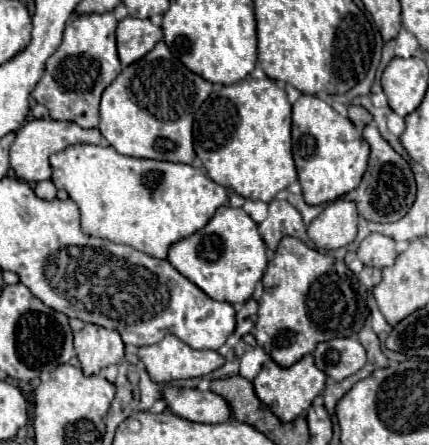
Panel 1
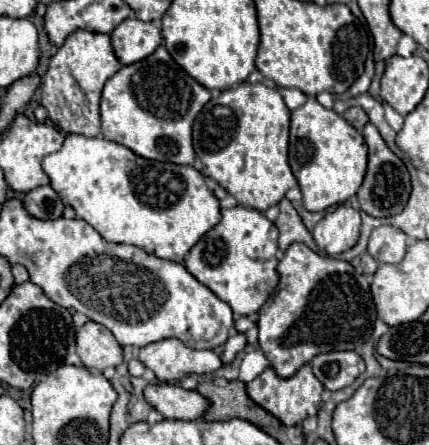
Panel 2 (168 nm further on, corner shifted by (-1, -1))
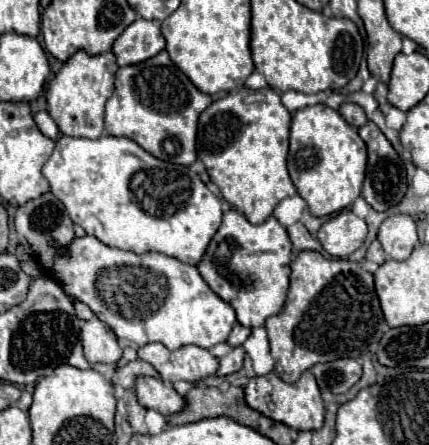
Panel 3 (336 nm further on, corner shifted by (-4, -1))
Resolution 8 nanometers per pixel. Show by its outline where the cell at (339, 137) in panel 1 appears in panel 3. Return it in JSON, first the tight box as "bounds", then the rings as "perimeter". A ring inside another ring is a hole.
{"bounds":[288,104,366,216],"perimeter":[[[314,104],[298,110],[290,126],[288,172],[306,200],[312,216],[330,216],[348,208],[362,192],[366,172],[366,144],[358,132],[326,104]]]}

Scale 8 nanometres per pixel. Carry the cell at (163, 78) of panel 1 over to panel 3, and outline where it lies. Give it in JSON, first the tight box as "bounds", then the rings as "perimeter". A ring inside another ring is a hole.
{"bounds":[106,50,210,166],"perimeter":[[[162,50],[146,62],[118,68],[114,94],[106,102],[106,132],[138,142],[160,160],[190,166],[196,162],[198,116],[210,104],[210,96],[200,92]]]}

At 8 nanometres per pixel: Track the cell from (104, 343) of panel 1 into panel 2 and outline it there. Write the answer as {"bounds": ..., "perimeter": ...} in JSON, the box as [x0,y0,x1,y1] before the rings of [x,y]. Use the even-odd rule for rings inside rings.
{"bounds":[77,320,123,372],"perimeter":[[[91,320],[77,330],[77,354],[93,372],[103,372],[123,362],[123,348],[115,342],[115,336],[105,326]]]}

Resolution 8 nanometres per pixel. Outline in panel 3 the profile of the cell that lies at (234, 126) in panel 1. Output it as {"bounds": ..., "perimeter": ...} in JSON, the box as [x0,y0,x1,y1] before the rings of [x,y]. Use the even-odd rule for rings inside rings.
{"bounds":[196,88,296,224],"perimeter":[[[240,88],[212,102],[198,120],[196,148],[210,180],[220,188],[222,198],[230,202],[252,224],[272,216],[282,198],[294,196],[296,188],[288,176],[288,132],[292,114],[282,106],[280,94],[272,88]]]}

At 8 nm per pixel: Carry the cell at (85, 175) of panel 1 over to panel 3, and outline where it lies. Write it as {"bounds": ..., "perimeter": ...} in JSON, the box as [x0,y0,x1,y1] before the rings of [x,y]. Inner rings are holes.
{"bounds":[42,136,222,266],"perimeter":[[[62,136],[56,140],[54,154],[44,164],[42,174],[50,182],[50,192],[66,206],[74,224],[82,226],[88,236],[120,250],[136,254],[160,252],[196,266],[204,258],[204,252],[222,222],[222,200],[206,188],[196,172],[154,158],[130,138],[100,136],[90,140]]]}

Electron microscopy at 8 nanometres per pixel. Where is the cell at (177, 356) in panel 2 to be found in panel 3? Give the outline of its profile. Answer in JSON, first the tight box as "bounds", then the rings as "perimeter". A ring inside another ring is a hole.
{"bounds":[138,342,218,382],"perimeter":[[[160,342],[146,344],[138,348],[138,358],[152,364],[164,382],[198,382],[206,376],[216,374],[218,360],[200,346],[182,346],[178,350],[168,350]]]}

